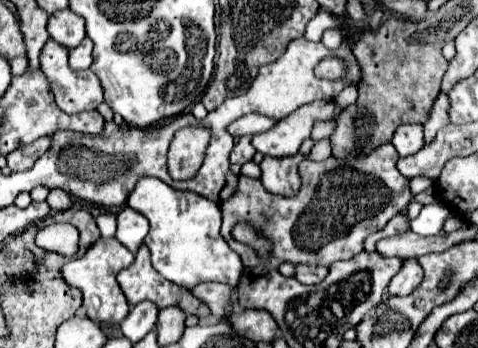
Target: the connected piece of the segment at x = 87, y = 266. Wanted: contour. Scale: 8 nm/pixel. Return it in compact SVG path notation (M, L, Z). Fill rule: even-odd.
M112 237L112 239L96 241L86 251L84 257L76 257L76 259L68 261L66 265L62 265L62 279L68 285L82 291L82 305L86 307L88 319L92 319L96 323L114 325L114 323L120 323L128 315L130 307L128 307L128 301L116 281L116 275L118 275L118 271L132 265L132 261L134 261L134 255L120 241L116 241Z

